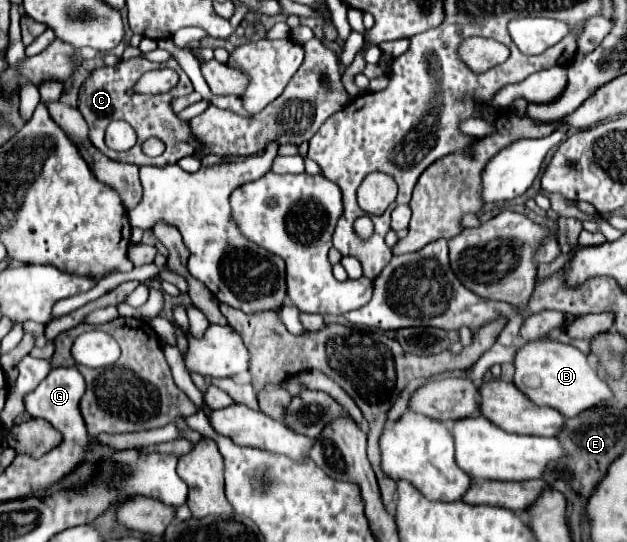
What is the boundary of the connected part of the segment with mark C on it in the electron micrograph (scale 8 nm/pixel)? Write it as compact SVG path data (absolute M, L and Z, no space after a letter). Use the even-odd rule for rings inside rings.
M132 58L132 60L122 60L116 66L102 66L90 72L90 76L82 82L80 92L78 92L78 110L82 112L84 120L90 126L90 142L108 158L116 160L116 162L126 162L126 164L136 164L136 166L144 166L144 164L152 164L152 166L168 166L168 164L176 164L182 156L196 156L198 150L198 142L192 138L190 134L190 126L188 122L180 122L178 116L172 112L170 108L170 100L176 96L188 96L193 92L194 88L190 78L186 76L186 72L178 66L178 62L172 58L166 64L156 64L150 62L146 58ZM156 68L172 68L180 74L180 82L168 92L168 94L158 94L158 96L150 96L150 94L134 94L132 86L136 84L136 80L146 72L146 70L156 70ZM112 120L124 120L130 126L134 126L136 134L138 134L138 142L134 148L126 150L126 152L116 152L110 150L104 144L104 130ZM150 136L160 138L166 144L166 150L162 156L150 158L142 152L142 144L144 140L148 140Z

